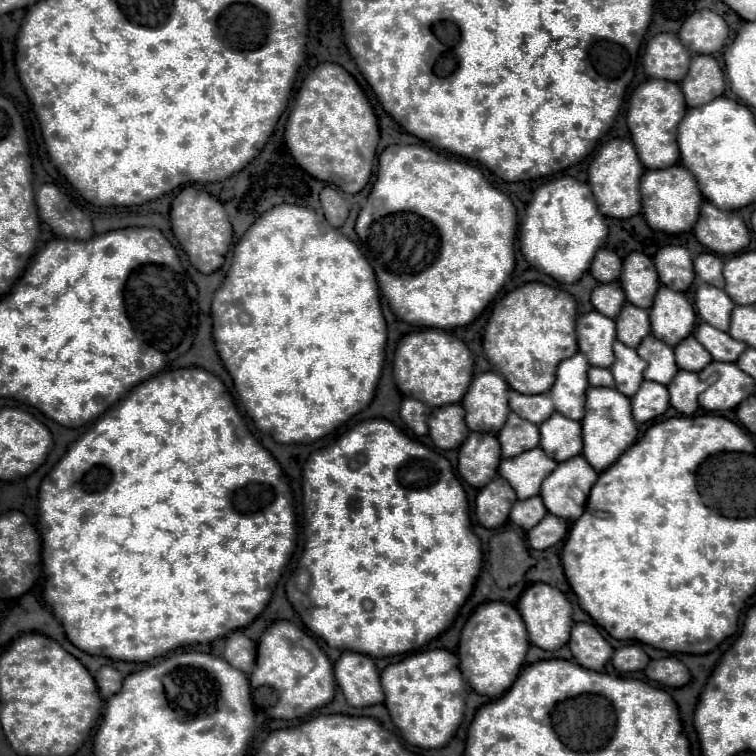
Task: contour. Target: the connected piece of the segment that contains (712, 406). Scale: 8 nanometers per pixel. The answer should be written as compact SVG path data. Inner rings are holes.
M711 361L699 373L699 379L707 383L707 389L698 398L700 407L707 412L735 409L743 399L753 395L755 387L755 379L735 363Z

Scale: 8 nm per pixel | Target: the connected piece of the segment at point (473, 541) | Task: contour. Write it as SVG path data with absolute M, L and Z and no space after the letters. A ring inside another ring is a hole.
M369 419L358 423L346 433L338 437L331 445L313 453L305 467L303 467L303 509L305 509L305 551L301 555L301 565L311 573L311 583L305 591L295 589L289 585L287 599L293 603L295 611L301 615L305 627L311 633L325 639L327 645L347 649L347 651L361 651L369 657L391 657L399 653L409 653L421 649L431 639L435 639L450 628L461 607L472 594L479 573L483 565L481 541L472 531L468 515L468 502L465 491L457 477L451 471L451 465L445 457L431 451L429 447L409 439L401 433L393 423L387 419ZM363 601L373 601L373 609L365 611Z

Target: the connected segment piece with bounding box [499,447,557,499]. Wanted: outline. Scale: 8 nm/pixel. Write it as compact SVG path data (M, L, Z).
M535 447L513 459L503 459L499 465L499 475L509 481L517 493L517 499L529 499L533 495L539 495L543 479L555 467L557 463L549 459L541 447Z

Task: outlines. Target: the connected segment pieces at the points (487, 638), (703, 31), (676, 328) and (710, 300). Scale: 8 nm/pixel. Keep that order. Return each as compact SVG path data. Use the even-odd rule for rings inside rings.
M489 601L479 605L465 623L459 639L459 649L455 653L457 659L461 659L461 675L463 673L467 694L473 691L487 697L501 697L519 675L527 649L529 639L517 607L503 601Z
M709 9L695 11L679 29L679 39L691 53L717 53L719 49L723 49L727 37L727 23L723 21L723 17Z
M659 287L653 307L649 309L651 333L675 347L681 339L689 337L695 327L695 311L687 297L669 287Z
M707 283L699 285L695 295L695 305L703 321L717 327L719 331L729 331L729 319L735 303L723 289L717 289Z

